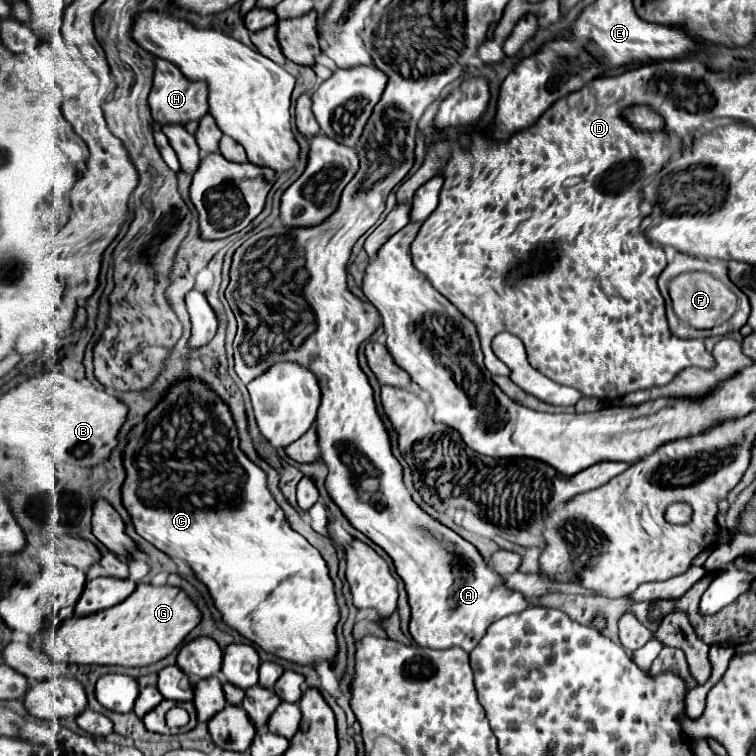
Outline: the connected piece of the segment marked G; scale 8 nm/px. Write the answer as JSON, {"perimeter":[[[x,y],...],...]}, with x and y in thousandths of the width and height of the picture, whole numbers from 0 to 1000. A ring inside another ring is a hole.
{"perimeter":[[[185,771],[169,795],[161,795],[148,806],[122,811],[116,816],[71,816],[69,827],[61,835],[48,837],[40,851],[56,851],[58,861],[71,877],[188,882],[222,869],[262,824],[265,808],[241,779],[225,774],[204,776]]]}

